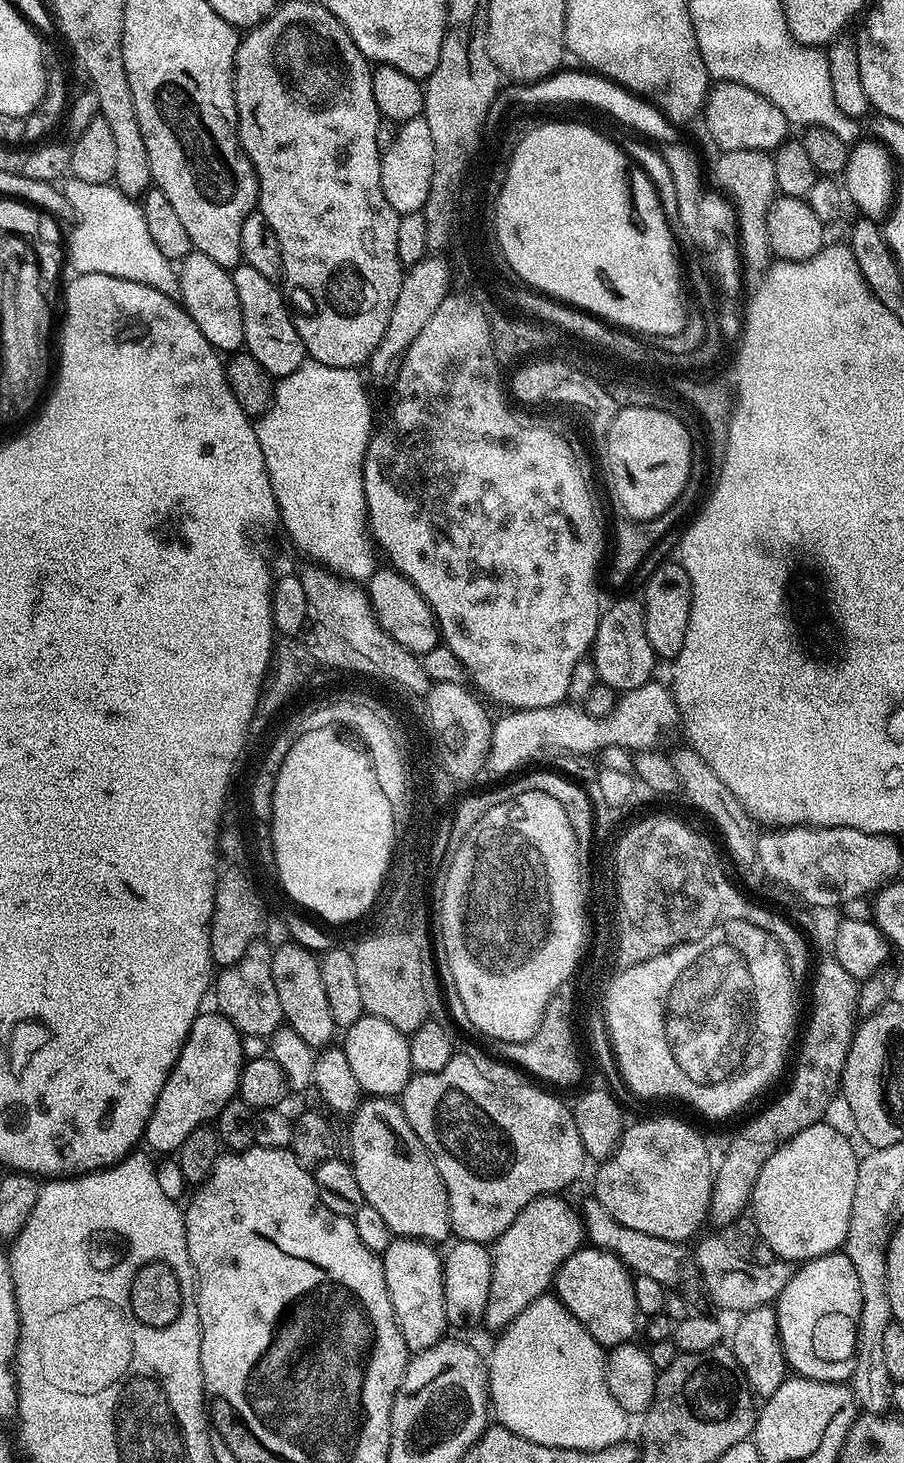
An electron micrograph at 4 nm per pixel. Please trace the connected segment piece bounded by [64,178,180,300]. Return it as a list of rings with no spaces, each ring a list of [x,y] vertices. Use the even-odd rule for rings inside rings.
[[[69,179],[64,186],[64,193],[71,204],[74,225],[72,238],[68,241],[68,260],[75,273],[84,275],[86,273],[110,274],[112,277],[122,277],[123,280],[136,281],[142,285],[148,285],[158,290],[168,299],[179,299],[180,279],[179,273],[168,260],[162,250],[154,243],[150,230],[146,227],[143,207],[136,203],[131,197],[124,196],[120,190],[113,185],[82,182],[81,180]]]

